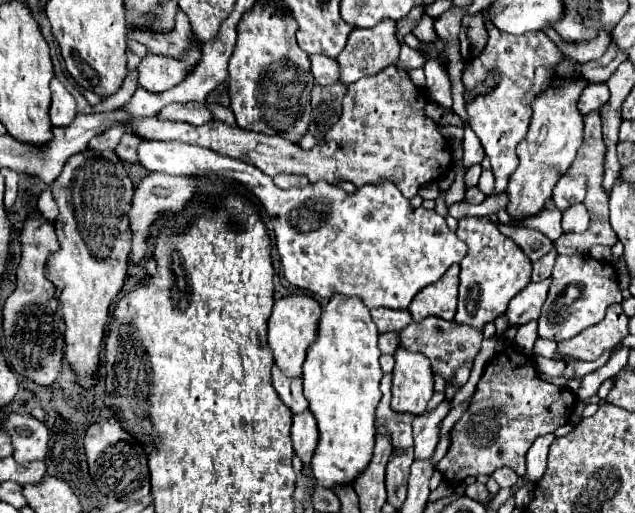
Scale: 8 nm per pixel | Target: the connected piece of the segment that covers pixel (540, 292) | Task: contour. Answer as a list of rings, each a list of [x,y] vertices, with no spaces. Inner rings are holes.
[[[548,278],[536,284],[528,284],[516,298],[512,298],[506,320],[508,326],[522,326],[530,320],[536,320],[540,316],[540,306],[544,304],[544,298],[548,296]]]

